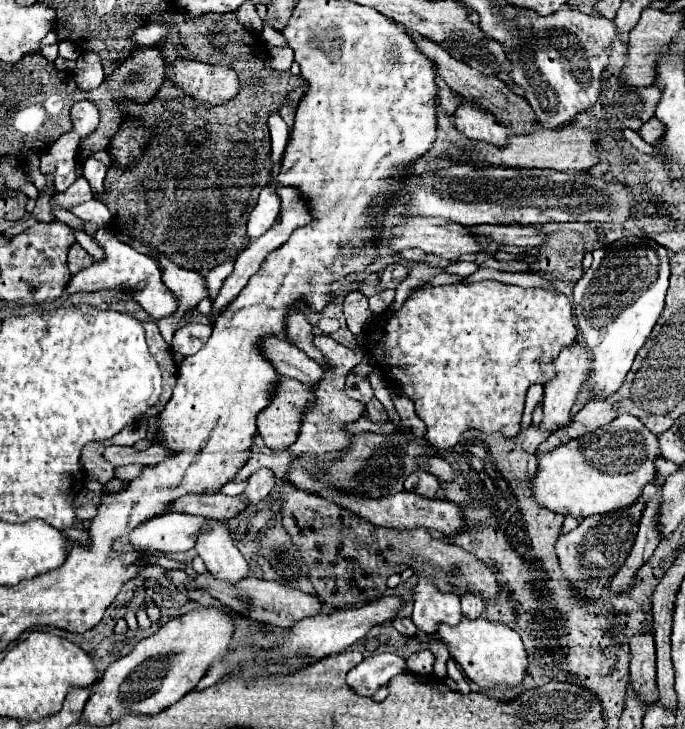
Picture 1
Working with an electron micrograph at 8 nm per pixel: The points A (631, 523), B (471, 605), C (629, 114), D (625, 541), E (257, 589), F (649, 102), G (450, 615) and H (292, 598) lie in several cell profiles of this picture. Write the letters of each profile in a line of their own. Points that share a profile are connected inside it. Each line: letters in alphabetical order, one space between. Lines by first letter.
A D
B
C F
E H
G

